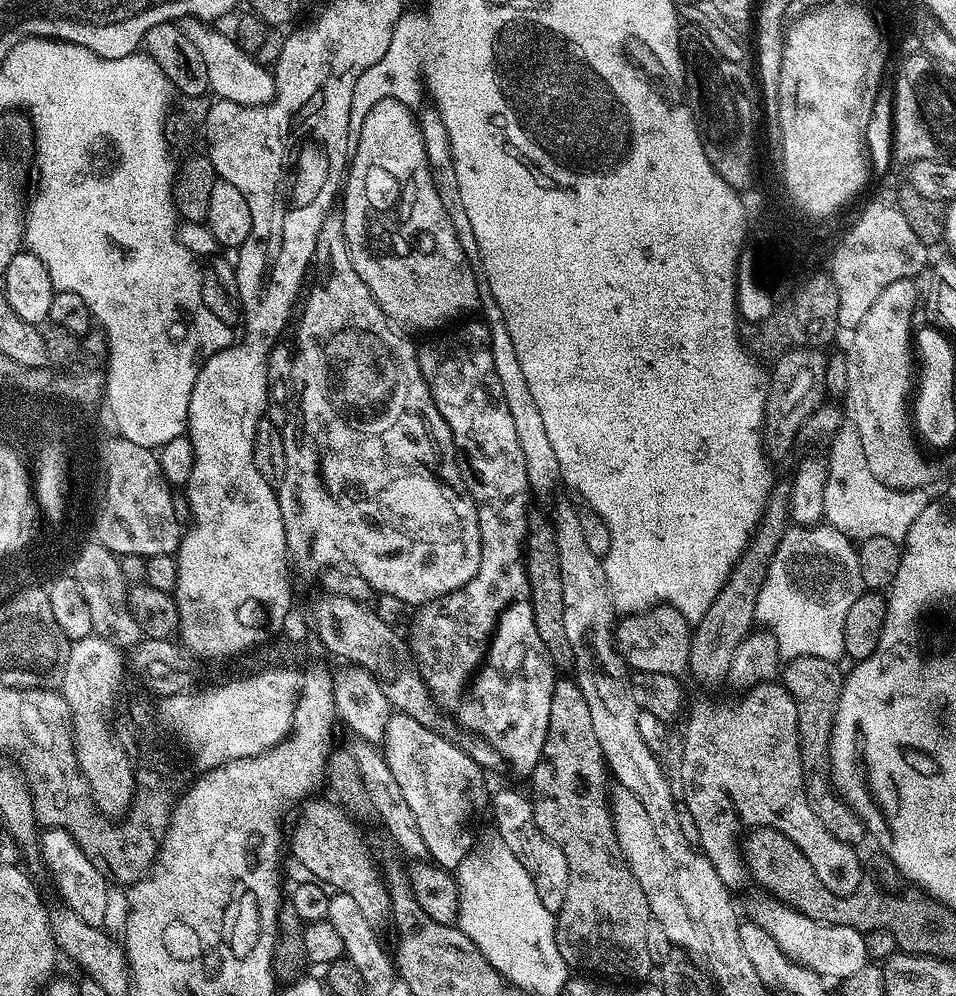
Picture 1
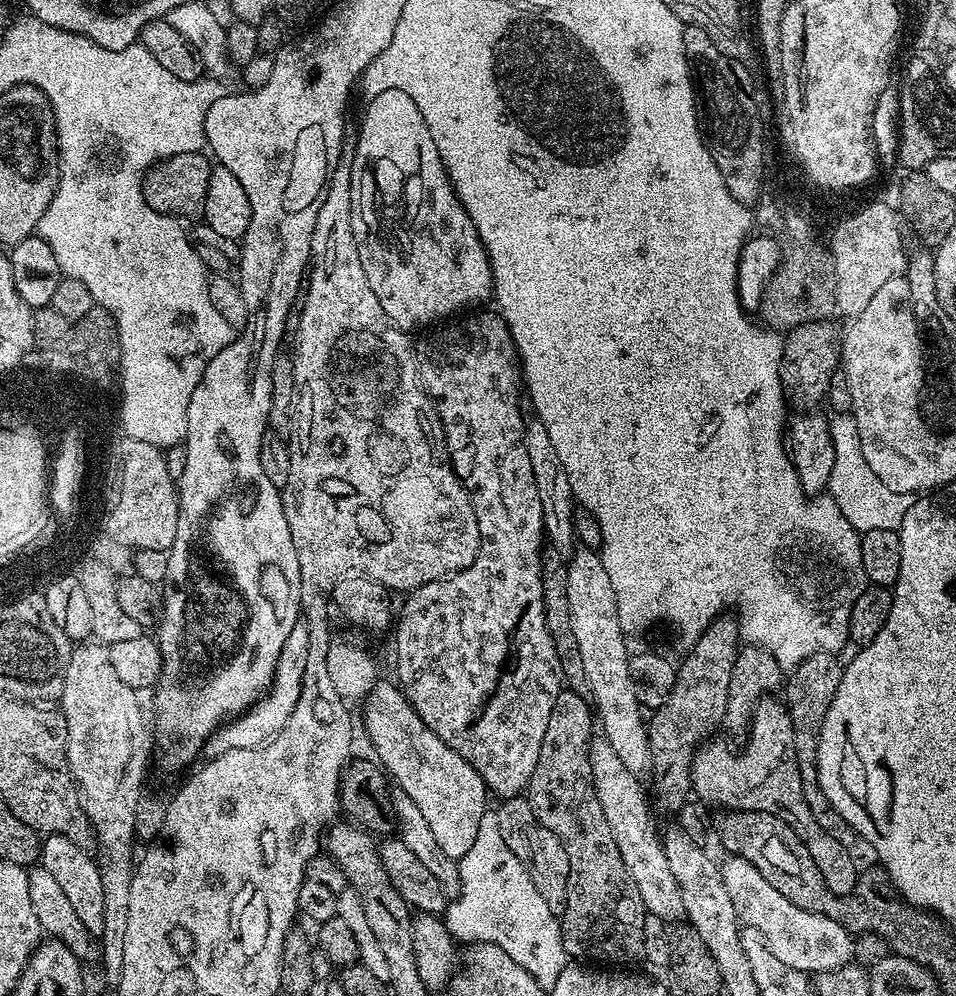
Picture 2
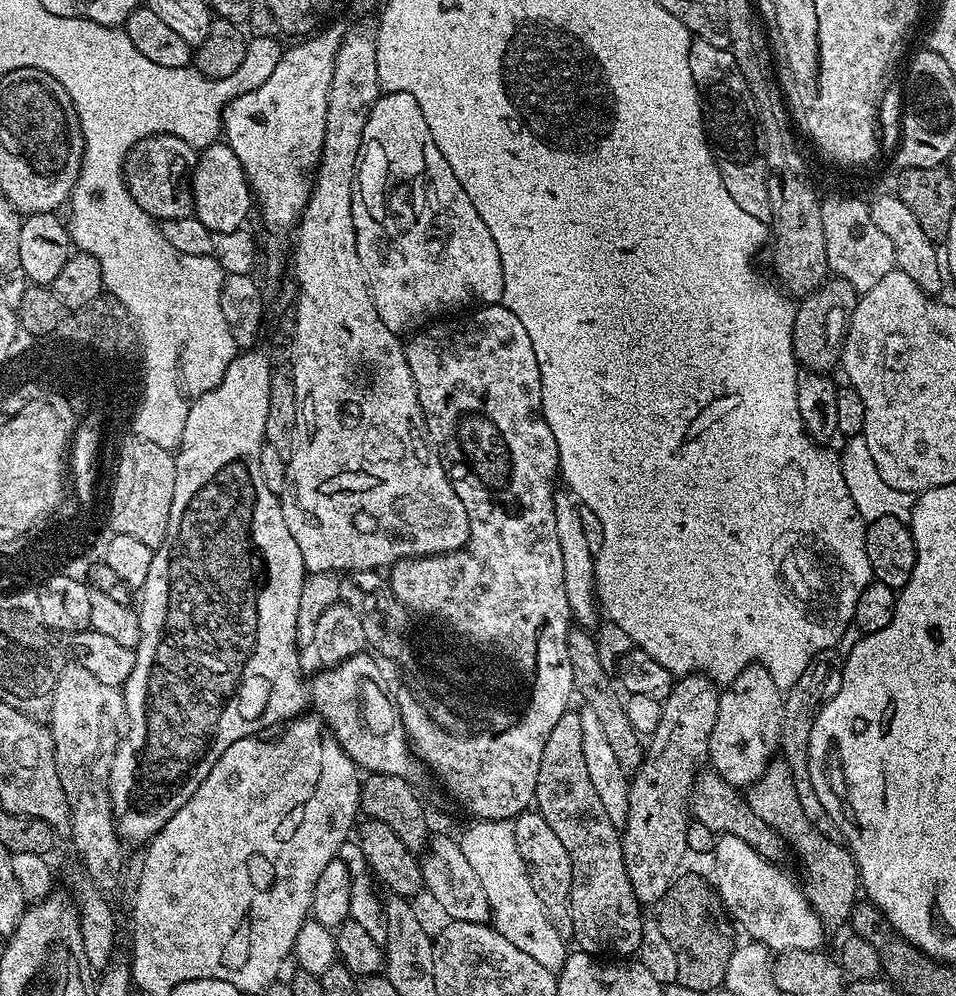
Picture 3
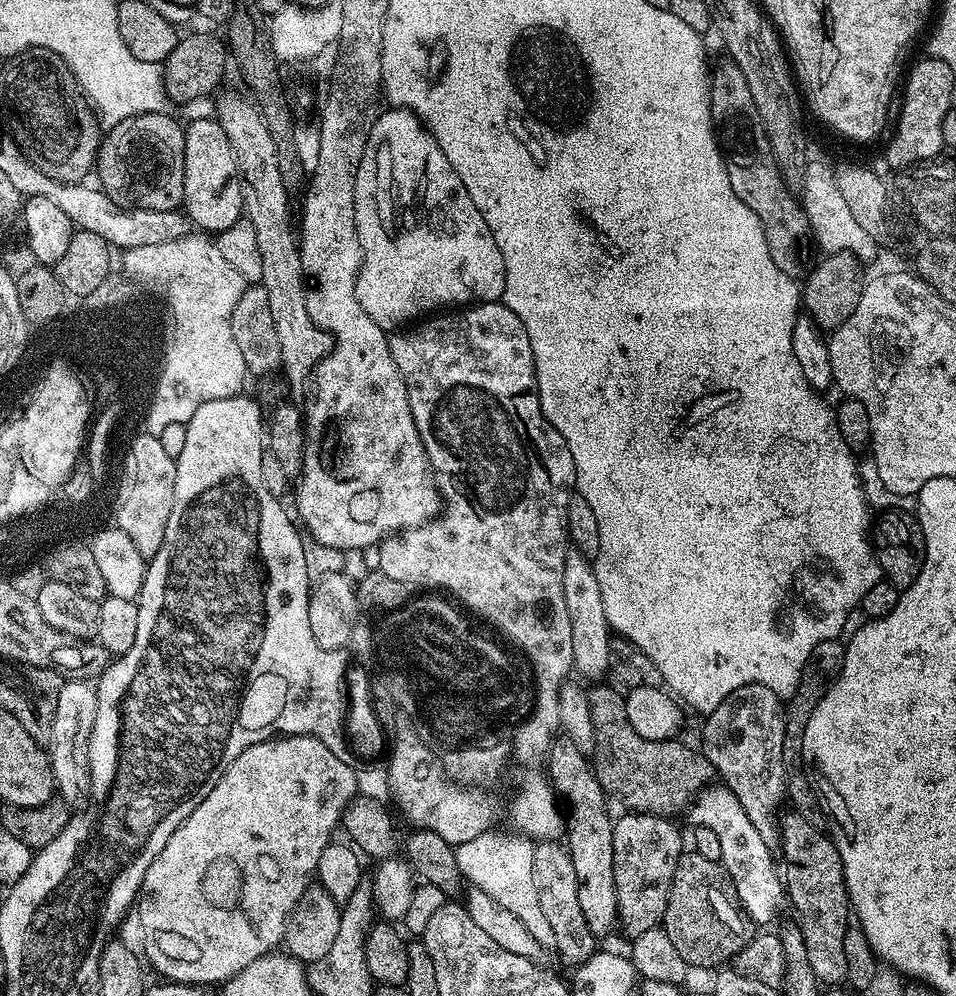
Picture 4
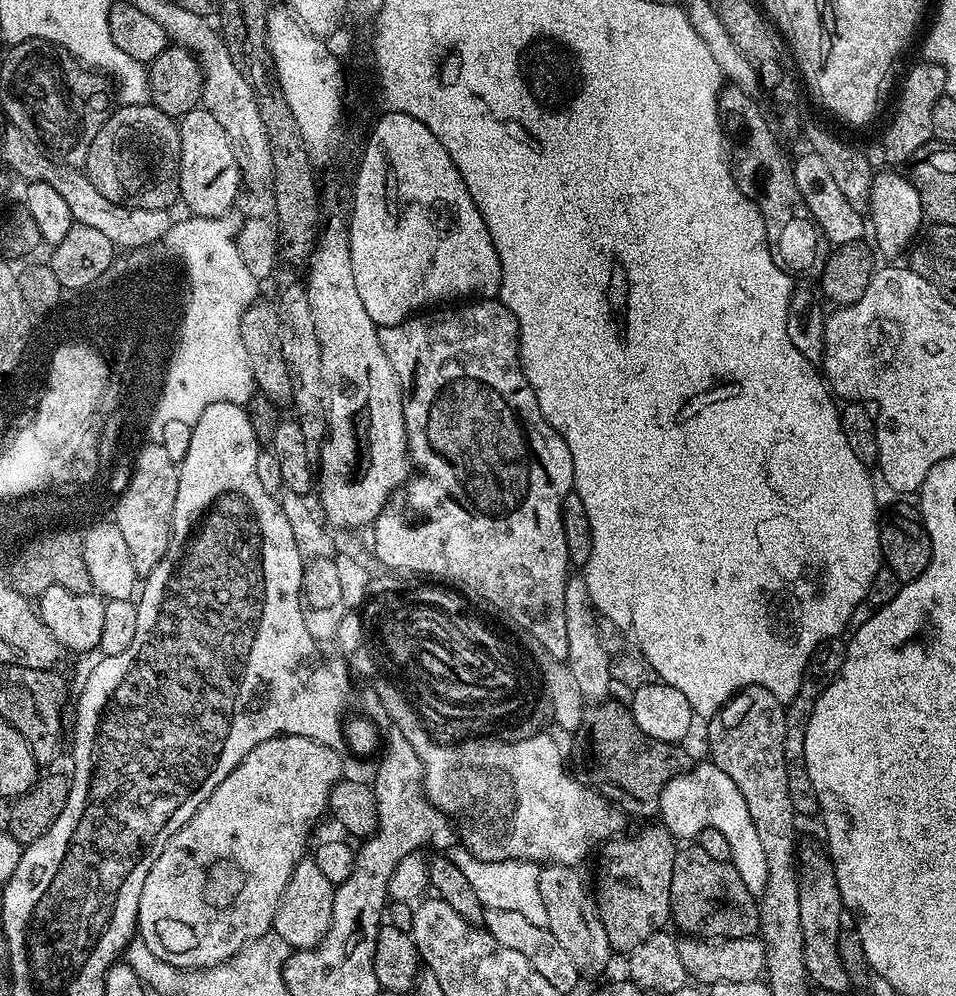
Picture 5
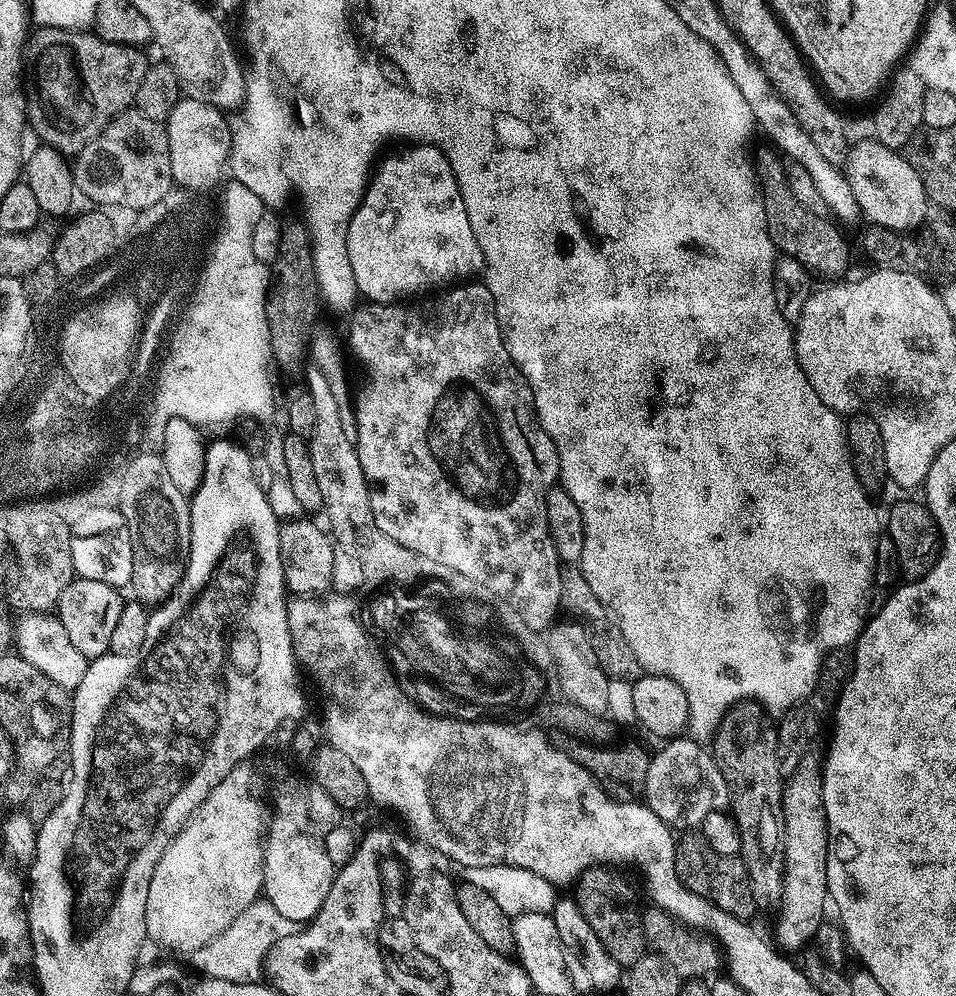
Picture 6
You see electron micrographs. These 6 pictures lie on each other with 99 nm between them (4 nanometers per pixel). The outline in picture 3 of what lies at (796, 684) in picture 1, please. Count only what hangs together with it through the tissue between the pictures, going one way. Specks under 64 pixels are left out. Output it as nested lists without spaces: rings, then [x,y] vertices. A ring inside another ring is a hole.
[[[836,650],[818,654],[806,670],[806,674],[802,674],[802,678],[798,678],[794,687],[787,689],[784,698],[784,729],[780,735],[778,749],[779,755],[790,766],[798,790],[798,798],[802,802],[802,810],[806,810],[806,818],[810,818],[810,822],[814,822],[814,826],[818,826],[818,830],[822,830],[831,837],[837,835],[836,823],[834,818],[830,818],[826,806],[822,806],[822,802],[818,802],[818,794],[814,794],[814,786],[810,782],[808,755],[810,754],[810,730],[814,730],[814,722],[817,714],[820,713],[820,707],[830,698],[834,698],[834,694],[838,694],[838,690],[842,686],[841,667],[842,657]]]

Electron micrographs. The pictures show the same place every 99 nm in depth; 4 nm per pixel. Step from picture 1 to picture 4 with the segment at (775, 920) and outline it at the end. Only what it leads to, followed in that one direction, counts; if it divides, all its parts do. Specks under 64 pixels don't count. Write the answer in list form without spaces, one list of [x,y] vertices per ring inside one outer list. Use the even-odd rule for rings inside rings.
[[[718,788],[718,790],[712,792],[703,793],[699,800],[694,804],[690,810],[690,815],[692,815],[692,824],[702,827],[702,828],[709,828],[710,830],[714,830],[714,834],[718,834],[718,842],[722,846],[722,858],[720,859],[720,863],[724,865],[724,871],[728,873],[728,879],[732,881],[732,890],[733,893],[747,919],[751,921],[753,925],[759,926],[759,924],[764,924],[760,926],[772,926],[772,923],[775,922],[776,919],[780,916],[780,911],[783,908],[786,908],[786,893],[784,890],[784,881],[782,879],[782,872],[781,869],[778,867],[778,860],[777,860],[777,868],[776,868],[776,860],[774,857],[773,849],[768,848],[766,846],[766,842],[762,842],[762,837],[758,835],[758,830],[754,830],[754,825],[750,823],[750,818],[746,818],[746,810],[742,810],[742,806],[738,802],[738,798],[734,798],[734,794],[729,788]]]

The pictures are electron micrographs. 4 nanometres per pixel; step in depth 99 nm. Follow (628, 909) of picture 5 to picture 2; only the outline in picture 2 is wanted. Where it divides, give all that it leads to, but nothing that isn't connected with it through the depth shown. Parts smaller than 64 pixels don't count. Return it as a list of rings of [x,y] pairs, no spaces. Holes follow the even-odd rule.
[[[721,614],[708,625],[707,630],[691,645],[688,657],[679,661],[674,690],[664,699],[664,705],[655,709],[656,716],[647,725],[648,745],[652,748],[650,776],[656,779],[656,796],[664,808],[679,810],[692,792],[692,760],[701,743],[723,725],[726,702],[730,694],[730,674],[736,653],[742,647],[739,623],[728,614]]]

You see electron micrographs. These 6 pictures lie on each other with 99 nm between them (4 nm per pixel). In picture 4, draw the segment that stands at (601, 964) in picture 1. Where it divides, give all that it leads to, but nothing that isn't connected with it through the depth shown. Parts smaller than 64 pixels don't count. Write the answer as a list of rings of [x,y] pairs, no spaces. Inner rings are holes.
[[[567,738],[557,739],[549,748],[546,776],[557,797],[564,799],[565,796],[568,799],[566,849],[577,875],[579,905],[593,935],[603,938],[617,931],[620,918],[618,894],[614,886],[614,820],[608,817],[609,797],[597,780],[589,757],[584,756],[582,750],[578,750],[578,746],[574,746],[574,742]]]

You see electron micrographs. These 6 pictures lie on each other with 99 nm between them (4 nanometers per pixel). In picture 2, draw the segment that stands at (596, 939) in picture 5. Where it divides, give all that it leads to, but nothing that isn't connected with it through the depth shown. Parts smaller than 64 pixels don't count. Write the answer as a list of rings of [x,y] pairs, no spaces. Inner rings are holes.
[[[523,795],[514,796],[503,801],[501,808],[495,809],[498,824],[502,826],[502,838],[506,838],[506,846],[514,850],[514,854],[526,866],[534,886],[538,886],[538,894],[546,898],[546,906],[550,906],[550,912],[557,918],[563,917],[566,900],[568,898],[568,880],[570,862],[566,855],[565,847],[561,840],[534,814],[531,802]]]

